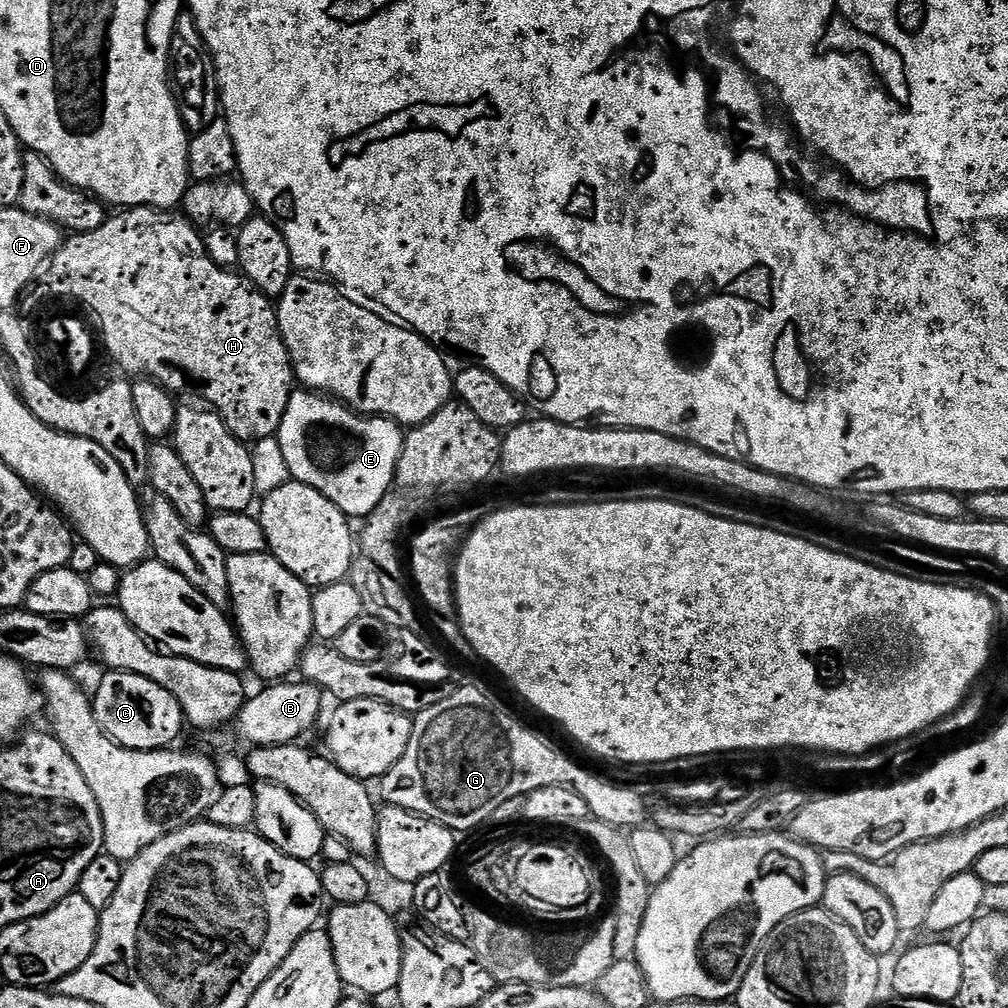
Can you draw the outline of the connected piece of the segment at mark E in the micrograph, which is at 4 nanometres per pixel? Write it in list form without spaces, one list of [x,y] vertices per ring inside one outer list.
[[[315,390],[293,391],[278,433],[289,477],[330,498],[349,518],[367,518],[393,491],[404,438],[395,420],[353,412],[348,405]]]

